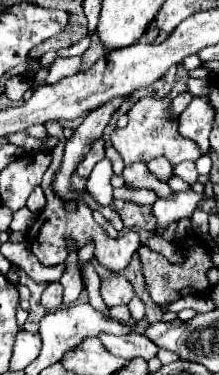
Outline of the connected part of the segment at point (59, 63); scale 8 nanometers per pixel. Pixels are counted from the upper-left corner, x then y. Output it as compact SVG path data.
M69 56L69 58L55 58L51 64L51 72L45 80L45 84L53 84L59 82L65 76L77 74L79 68L83 66L83 56Z

